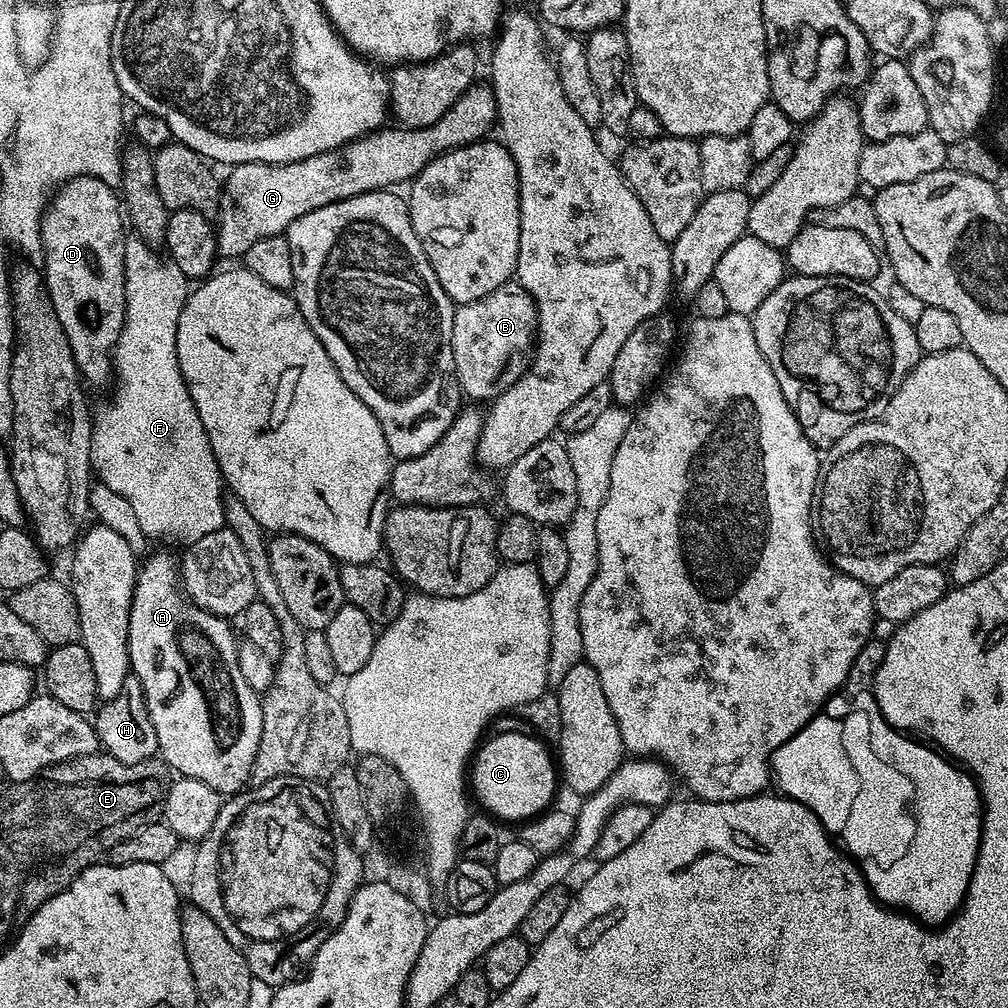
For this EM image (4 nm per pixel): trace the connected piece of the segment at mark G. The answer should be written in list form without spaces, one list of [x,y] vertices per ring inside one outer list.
[[[473,86],[438,118],[436,124],[429,128],[396,128],[381,127],[367,136],[359,136],[358,139],[350,141],[349,144],[338,146],[334,150],[326,150],[322,154],[314,154],[310,158],[302,158],[298,162],[289,164],[237,164],[231,169],[232,172],[223,181],[220,202],[220,212],[214,224],[216,234],[216,250],[221,257],[236,256],[243,258],[246,250],[254,246],[262,238],[271,236],[282,236],[287,233],[288,228],[302,214],[310,214],[310,210],[318,210],[322,206],[330,206],[330,202],[342,202],[346,198],[354,198],[358,194],[367,192],[378,192],[391,189],[392,184],[411,182],[416,175],[429,164],[434,157],[441,156],[444,152],[450,152],[453,148],[461,148],[467,144],[475,144],[476,141],[485,139],[488,132],[497,123],[496,95],[491,87]]]

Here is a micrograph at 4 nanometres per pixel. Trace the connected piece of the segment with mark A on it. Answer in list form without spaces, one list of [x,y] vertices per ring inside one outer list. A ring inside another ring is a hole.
[[[154,552],[147,557],[149,560],[145,564],[143,561],[139,565],[136,573],[136,585],[130,606],[128,653],[132,663],[131,675],[136,676],[138,682],[142,682],[150,722],[154,722],[154,734],[158,734],[159,755],[173,773],[206,782],[206,786],[221,794],[239,793],[249,783],[254,754],[258,754],[258,742],[262,738],[261,697],[250,686],[250,682],[242,678],[242,670],[238,670],[238,636],[232,633],[232,628],[228,625],[231,623],[225,617],[202,610],[184,595],[175,555],[172,557],[168,552]],[[188,664],[208,664],[200,676],[200,684],[204,688],[212,688],[209,692],[200,688],[199,682],[192,677],[192,668]],[[211,707],[216,712],[224,708],[228,715],[224,720],[225,726],[236,728],[225,744],[220,741],[220,732],[212,721]]]

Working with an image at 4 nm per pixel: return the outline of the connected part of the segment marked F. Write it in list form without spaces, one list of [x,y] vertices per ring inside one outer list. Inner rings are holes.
[[[135,234],[129,235],[124,241],[126,310],[122,334],[114,349],[116,393],[100,413],[95,413],[90,462],[95,479],[110,486],[114,494],[122,494],[122,498],[130,502],[138,518],[138,526],[142,526],[145,536],[153,541],[163,536],[173,536],[176,540],[184,540],[185,545],[190,545],[198,538],[225,527],[226,485],[214,458],[210,438],[202,426],[202,418],[198,418],[198,410],[178,366],[178,318],[190,295],[190,281],[171,259],[163,255],[155,256],[152,252],[155,252],[153,245]]]

